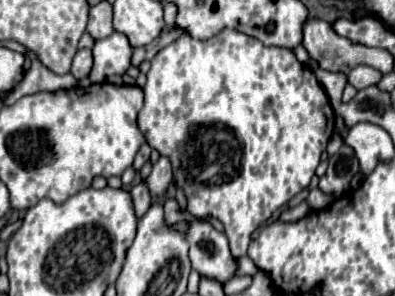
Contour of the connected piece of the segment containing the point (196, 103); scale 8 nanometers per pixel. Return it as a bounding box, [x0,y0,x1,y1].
[138,29,336,259]

